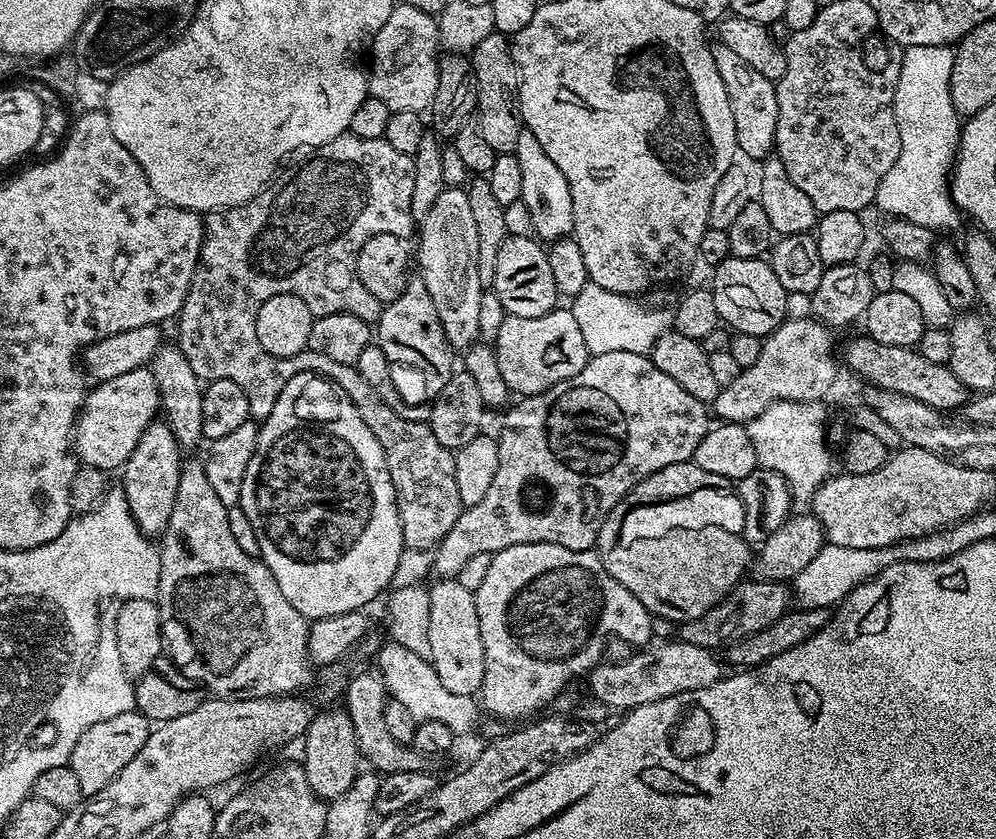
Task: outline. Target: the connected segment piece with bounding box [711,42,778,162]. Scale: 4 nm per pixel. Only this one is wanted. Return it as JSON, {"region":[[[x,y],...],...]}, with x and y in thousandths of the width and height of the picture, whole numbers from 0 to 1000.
{"region":[[[722,50],[714,54],[717,64],[717,79],[721,79],[721,89],[725,92],[725,103],[729,103],[729,117],[733,117],[733,136],[737,136],[739,174],[758,193],[766,192],[776,185],[781,155],[781,112],[779,101],[773,93],[765,93],[757,79],[752,79],[743,66],[737,64],[733,55]]]}

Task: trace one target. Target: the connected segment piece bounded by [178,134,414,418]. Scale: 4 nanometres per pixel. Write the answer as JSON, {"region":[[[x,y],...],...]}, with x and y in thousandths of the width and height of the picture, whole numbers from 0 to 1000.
{"region":[[[352,160],[335,164],[335,169],[327,169],[327,174],[312,178],[311,184],[306,186],[309,187],[298,200],[287,201],[288,199],[286,199],[274,213],[273,218],[263,225],[251,241],[240,243],[234,248],[226,248],[224,251],[211,253],[204,259],[205,287],[201,299],[201,311],[197,313],[197,325],[193,329],[193,340],[187,350],[187,360],[183,365],[179,378],[179,385],[181,385],[179,412],[183,417],[183,422],[187,422],[187,431],[191,431],[191,441],[195,441],[195,446],[202,455],[211,453],[239,455],[239,460],[243,460],[243,466],[247,468],[247,474],[251,479],[253,496],[257,498],[264,498],[271,493],[271,489],[277,478],[277,471],[282,465],[280,456],[276,458],[273,453],[265,453],[267,426],[263,417],[263,408],[259,408],[259,398],[256,395],[257,375],[263,365],[263,360],[267,360],[275,350],[295,350],[299,355],[303,355],[303,360],[307,360],[307,365],[311,365],[314,378],[326,377],[327,374],[355,374],[355,379],[377,384],[382,380],[384,364],[380,355],[376,355],[376,350],[366,346],[359,331],[357,325],[359,303],[363,298],[363,293],[367,288],[371,288],[371,284],[376,284],[376,279],[396,279],[400,281],[410,279],[410,275],[413,272],[415,275],[416,272],[416,259],[412,246],[412,236],[416,236],[416,193],[414,187],[402,182],[401,179],[396,179],[396,174],[392,174],[385,166],[359,164]]]}

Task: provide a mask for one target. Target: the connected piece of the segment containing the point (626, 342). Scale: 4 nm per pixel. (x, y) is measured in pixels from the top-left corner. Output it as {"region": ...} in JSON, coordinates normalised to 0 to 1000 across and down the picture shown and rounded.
{"region":[[[593,336],[584,341],[578,353],[573,354],[572,369],[576,374],[576,384],[580,384],[580,393],[584,393],[591,426],[616,422],[616,417],[651,422],[654,421],[657,408],[665,403],[665,398],[676,395],[677,372],[674,366],[646,367],[639,358],[642,356],[604,346],[604,341]]]}

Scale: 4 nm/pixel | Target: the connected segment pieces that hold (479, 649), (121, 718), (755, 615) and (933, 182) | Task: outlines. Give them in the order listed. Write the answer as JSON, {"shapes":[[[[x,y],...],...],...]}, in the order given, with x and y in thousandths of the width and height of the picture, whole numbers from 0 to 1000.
{"shapes":[[[[442,689],[438,697],[430,701],[432,713],[432,779],[433,791],[444,812],[444,818],[456,827],[468,827],[477,831],[484,818],[486,807],[486,771],[484,770],[484,756],[480,741],[480,727],[478,713],[475,706],[468,703],[457,689]]],[[[134,846],[118,851],[115,856],[106,856],[106,861],[94,861],[94,865],[90,865],[90,870],[78,880],[70,914],[78,926],[78,937],[82,937],[85,950],[98,946],[98,942],[102,942],[102,937],[106,937],[106,932],[110,932],[110,927],[114,927],[118,918],[122,918],[122,913],[127,913],[127,908],[139,899],[139,894],[143,894],[150,871],[149,857],[140,846]]],[[[751,689],[740,696],[723,719],[709,727],[705,737],[697,737],[682,745],[681,758],[682,762],[693,765],[693,770],[723,775],[738,763],[749,760],[761,751],[769,751],[773,741],[781,741],[781,737],[785,737],[792,725],[793,701],[790,695],[775,695]]],[[[943,52],[942,55],[914,55],[908,58],[906,88],[902,88],[902,103],[898,107],[898,136],[902,145],[904,182],[902,184],[902,193],[898,193],[898,198],[894,198],[894,204],[890,207],[890,212],[886,212],[886,217],[882,222],[882,231],[880,232],[881,244],[886,241],[895,241],[896,238],[948,238],[949,231],[954,229],[956,197],[960,193],[960,178],[964,175],[964,160],[966,156],[966,139],[961,133],[958,122],[954,117],[954,83],[958,83],[959,68],[959,61],[951,52]]]]}

